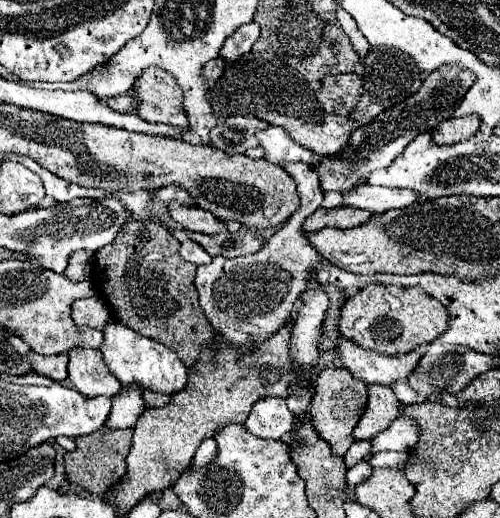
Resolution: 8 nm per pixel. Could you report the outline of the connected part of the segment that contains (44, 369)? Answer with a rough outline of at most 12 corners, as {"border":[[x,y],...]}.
{"border":[[30,353],[34,373],[64,381],[68,355],[42,357]]}

